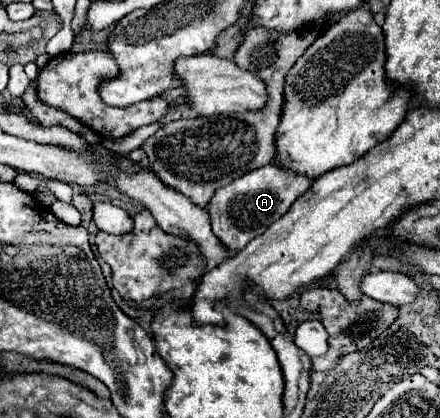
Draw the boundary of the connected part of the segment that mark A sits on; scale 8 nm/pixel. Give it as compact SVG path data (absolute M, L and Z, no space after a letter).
M266 165L250 171L250 175L242 175L234 183L220 187L208 205L214 235L234 251L244 249L254 237L262 235L272 223L276 223L290 205L312 187L312 183L314 179L298 175L296 171L284 171L276 165Z

